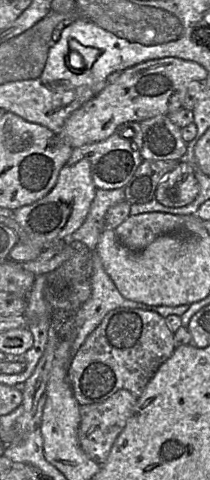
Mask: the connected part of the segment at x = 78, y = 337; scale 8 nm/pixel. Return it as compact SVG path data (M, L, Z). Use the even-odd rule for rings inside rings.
M93 252L93 257L90 260L90 283L91 296L90 298L68 318L68 324L73 324L74 336L71 344L72 356L79 350L88 335L99 325L104 316L111 310L125 307L133 309L141 309L158 313L160 316L166 318L170 315L182 316L190 305L180 306L150 306L141 302L133 301L124 298L117 290L115 284L105 272L102 262L96 252Z

